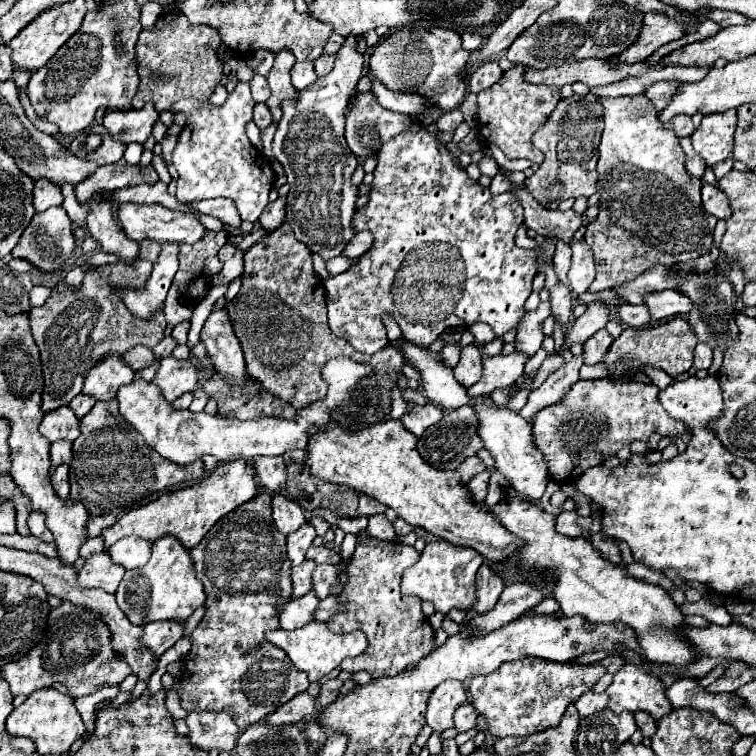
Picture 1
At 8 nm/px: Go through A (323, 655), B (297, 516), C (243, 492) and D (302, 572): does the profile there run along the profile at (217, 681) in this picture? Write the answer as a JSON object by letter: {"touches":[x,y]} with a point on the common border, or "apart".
{"A":{"touches":[285,653]},"B":{"touches":[272,517]},"C":{"touches":[222,517]},"D":{"touches":[291,583]}}

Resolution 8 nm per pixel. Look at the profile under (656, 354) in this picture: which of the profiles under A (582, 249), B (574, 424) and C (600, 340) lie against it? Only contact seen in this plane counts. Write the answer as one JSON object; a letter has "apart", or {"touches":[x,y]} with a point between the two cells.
{"A":"apart","B":{"touches":[619,380]},"C":{"touches":[607,350]}}

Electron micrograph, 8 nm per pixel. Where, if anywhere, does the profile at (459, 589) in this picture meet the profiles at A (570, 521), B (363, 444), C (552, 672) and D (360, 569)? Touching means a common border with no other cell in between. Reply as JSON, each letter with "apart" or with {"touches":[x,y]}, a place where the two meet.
{"A":"apart","B":{"touches":[463,547]},"C":"apart","D":{"touches":[400,581]}}

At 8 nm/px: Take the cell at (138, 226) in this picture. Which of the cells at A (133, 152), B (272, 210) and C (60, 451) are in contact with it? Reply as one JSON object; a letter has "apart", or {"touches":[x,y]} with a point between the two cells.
{"A":"apart","B":"apart","C":"apart"}

